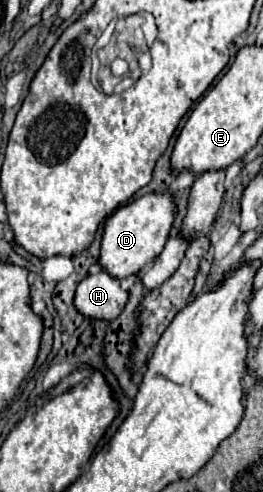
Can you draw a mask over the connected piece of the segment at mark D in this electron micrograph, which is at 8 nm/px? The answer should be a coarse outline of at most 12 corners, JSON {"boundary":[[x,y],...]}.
{"boundary":[[170,191],[120,207],[104,227],[100,263],[116,279],[164,249]]}

